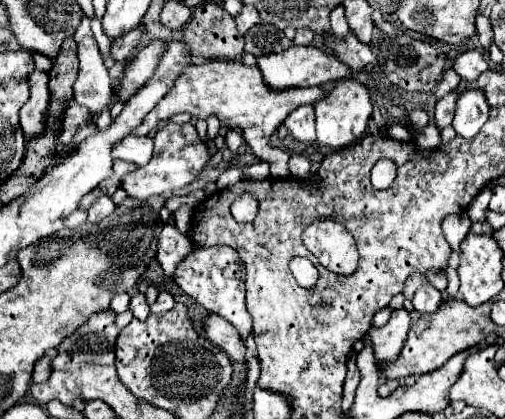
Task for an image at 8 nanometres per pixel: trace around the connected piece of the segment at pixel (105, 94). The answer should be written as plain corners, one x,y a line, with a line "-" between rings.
88,16
82,18
74,38
78,42
78,60
80,60
78,80
74,82
74,90
80,90
78,102
88,110
96,112
98,128
106,130
111,124
108,100
112,97
112,79
108,76
108,70
100,58
100,50
92,34

